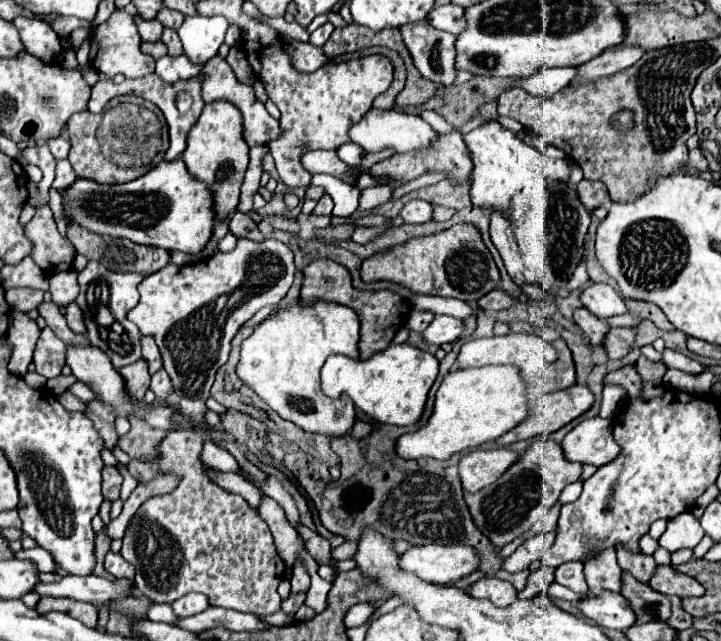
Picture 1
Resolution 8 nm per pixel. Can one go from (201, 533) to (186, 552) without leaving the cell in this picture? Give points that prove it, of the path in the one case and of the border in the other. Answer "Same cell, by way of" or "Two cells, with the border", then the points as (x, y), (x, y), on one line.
Same cell, by way of (201, 547)

